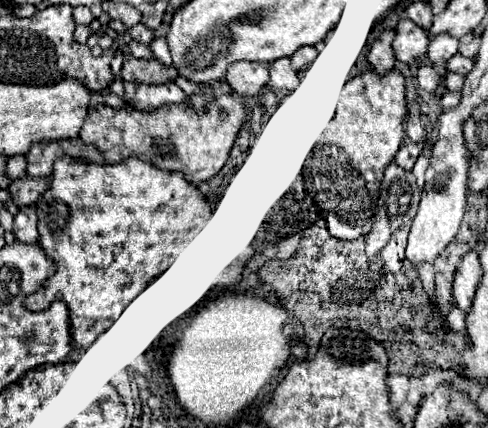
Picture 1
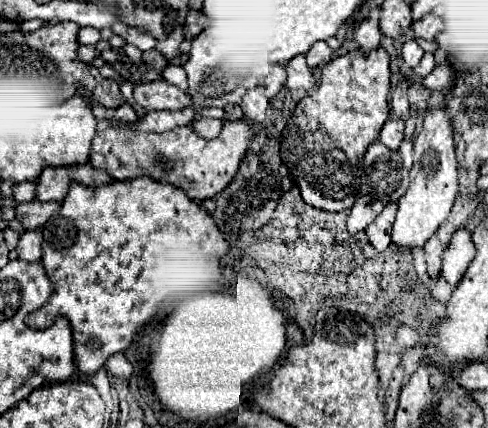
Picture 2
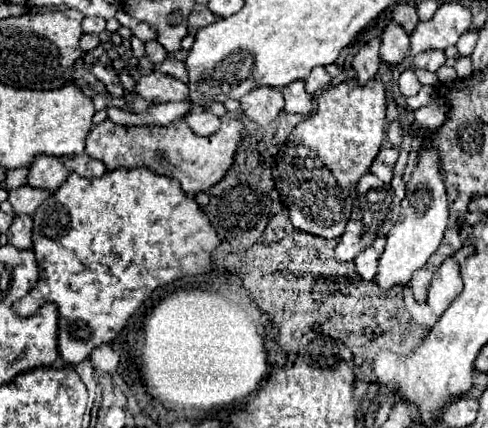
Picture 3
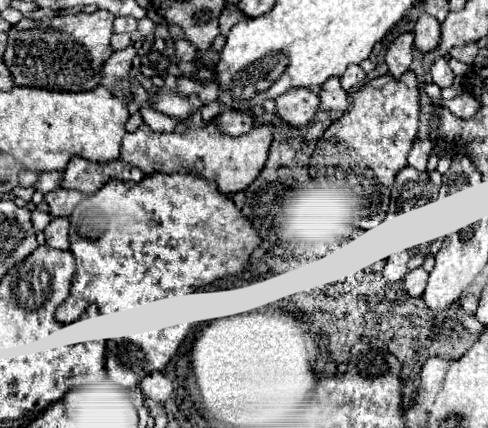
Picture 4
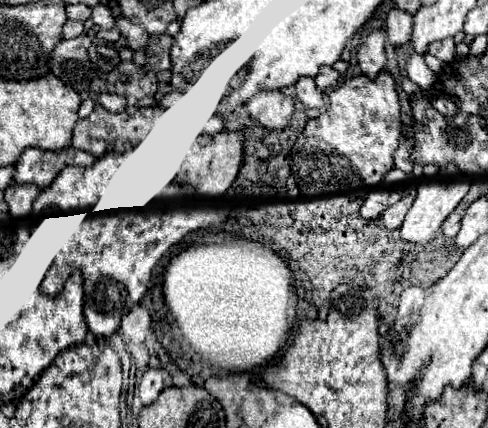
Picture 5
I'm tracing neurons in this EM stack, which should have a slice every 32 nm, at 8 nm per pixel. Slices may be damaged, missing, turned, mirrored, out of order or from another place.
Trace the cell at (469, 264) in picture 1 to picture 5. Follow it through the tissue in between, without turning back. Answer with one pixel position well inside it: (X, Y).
(476, 222)

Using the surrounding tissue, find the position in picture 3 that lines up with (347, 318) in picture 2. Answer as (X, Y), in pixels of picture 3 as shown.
(330, 345)

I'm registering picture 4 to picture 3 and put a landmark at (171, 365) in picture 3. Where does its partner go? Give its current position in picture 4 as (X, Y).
(223, 388)

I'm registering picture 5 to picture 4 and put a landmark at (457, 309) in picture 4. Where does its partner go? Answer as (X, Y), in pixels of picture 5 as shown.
(436, 237)

